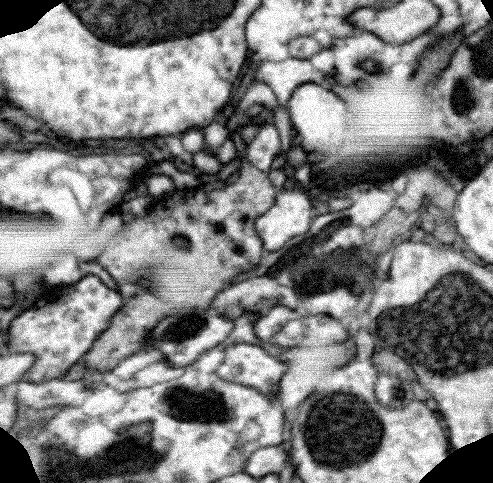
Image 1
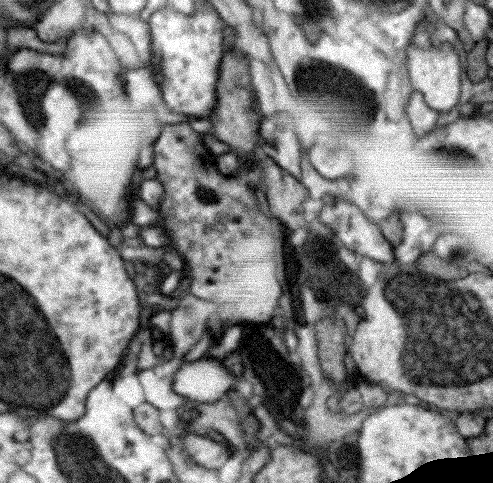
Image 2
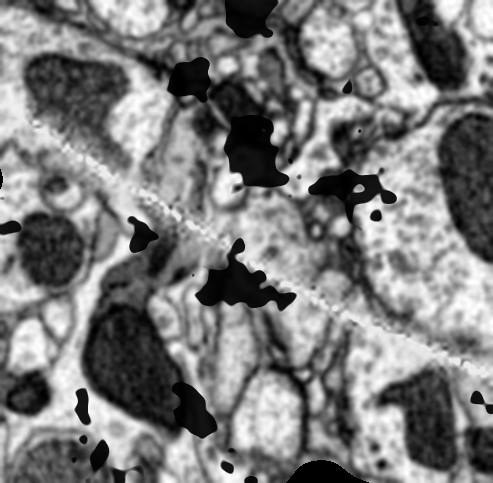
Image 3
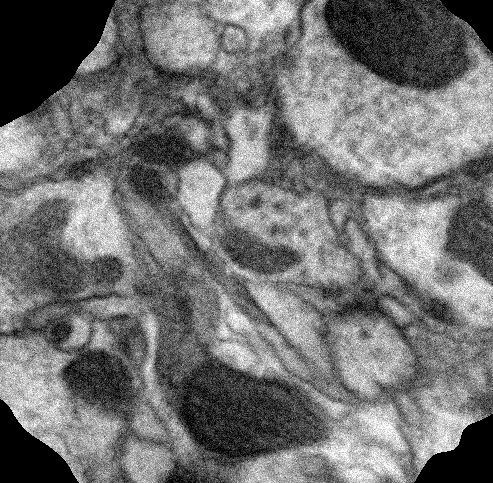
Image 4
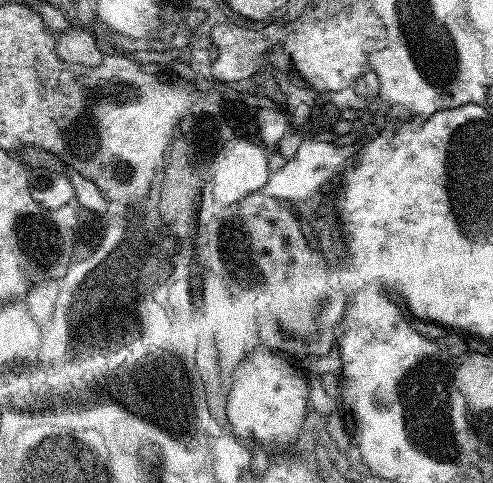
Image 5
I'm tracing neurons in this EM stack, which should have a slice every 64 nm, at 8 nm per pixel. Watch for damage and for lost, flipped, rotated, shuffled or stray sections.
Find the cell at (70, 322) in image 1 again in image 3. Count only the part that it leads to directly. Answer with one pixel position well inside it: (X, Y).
(270, 416)

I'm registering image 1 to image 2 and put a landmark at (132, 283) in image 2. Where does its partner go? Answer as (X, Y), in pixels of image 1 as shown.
(198, 129)

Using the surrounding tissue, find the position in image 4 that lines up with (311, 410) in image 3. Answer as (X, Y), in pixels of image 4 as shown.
(400, 323)

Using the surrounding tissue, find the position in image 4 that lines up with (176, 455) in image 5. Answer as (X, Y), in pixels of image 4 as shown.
(336, 453)

